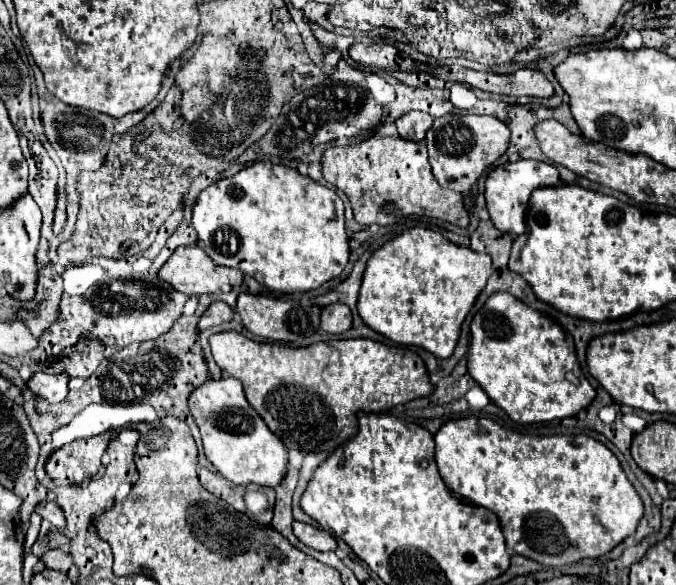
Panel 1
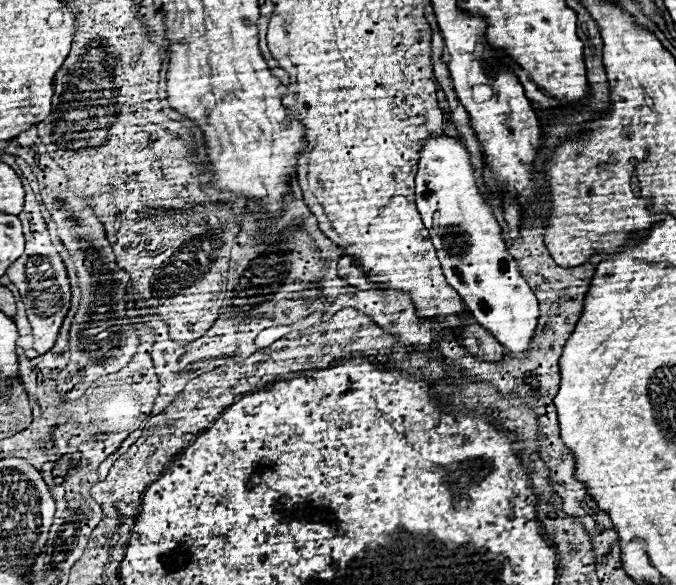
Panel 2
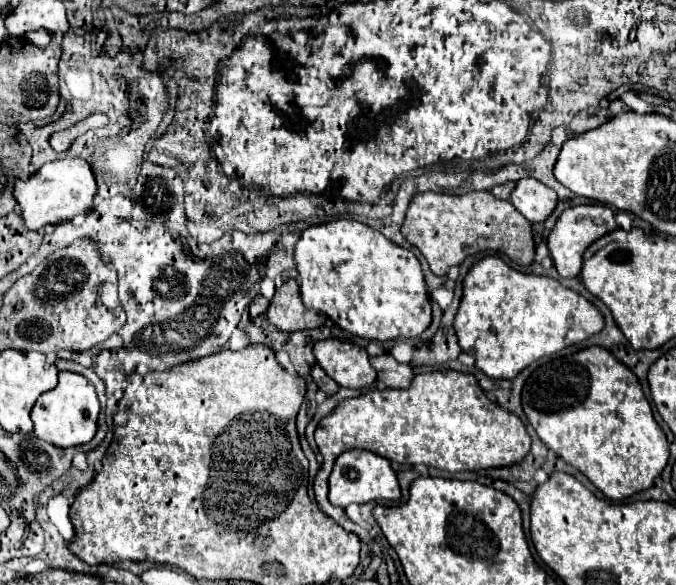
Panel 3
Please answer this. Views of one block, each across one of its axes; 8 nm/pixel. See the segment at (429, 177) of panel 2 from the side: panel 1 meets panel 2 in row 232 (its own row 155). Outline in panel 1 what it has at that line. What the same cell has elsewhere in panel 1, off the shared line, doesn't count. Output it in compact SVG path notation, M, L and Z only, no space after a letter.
M442 116L426 134L432 174L442 188L466 192L492 166L510 144L510 128L496 116Z

